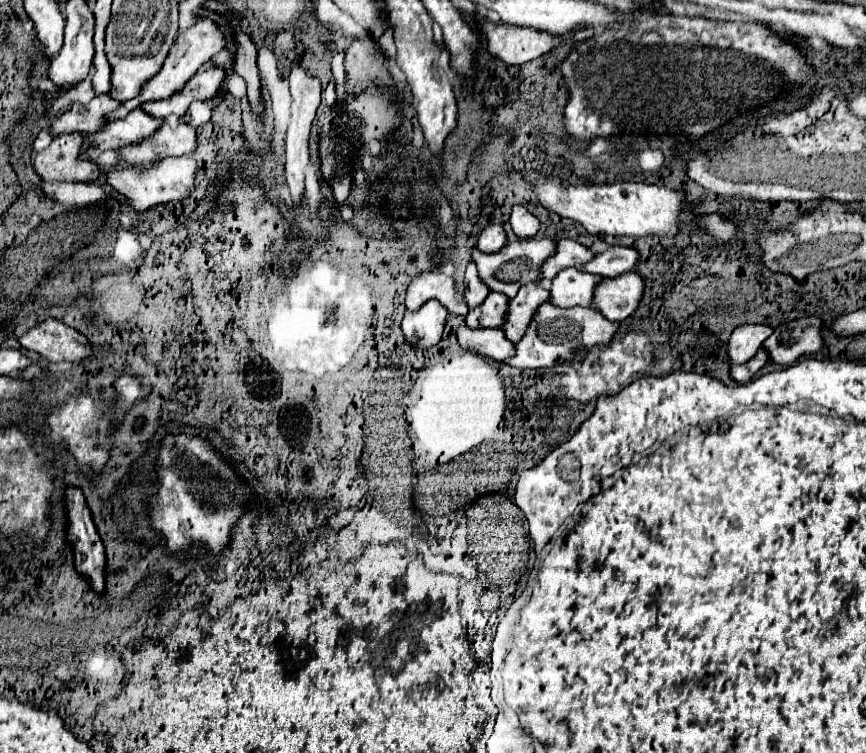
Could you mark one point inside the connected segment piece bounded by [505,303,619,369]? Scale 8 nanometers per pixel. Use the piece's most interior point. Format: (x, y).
(555, 334)

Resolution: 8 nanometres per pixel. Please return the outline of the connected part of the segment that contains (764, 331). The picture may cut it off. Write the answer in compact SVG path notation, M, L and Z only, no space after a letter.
M739 325L729 339L731 363L749 361L771 333L773 329L769 325Z

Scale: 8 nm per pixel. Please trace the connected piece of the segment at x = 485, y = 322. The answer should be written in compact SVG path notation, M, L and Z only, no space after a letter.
M489 293L489 297L465 315L465 323L471 329L479 327L501 327L505 325L509 309L509 297L503 293Z

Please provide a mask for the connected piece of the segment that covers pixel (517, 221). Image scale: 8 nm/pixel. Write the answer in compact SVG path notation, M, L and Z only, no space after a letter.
M523 205L513 207L509 223L519 239L531 239L539 231L539 219L533 213L529 213Z

